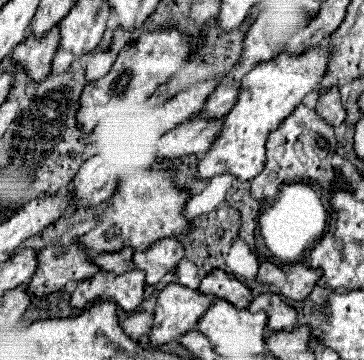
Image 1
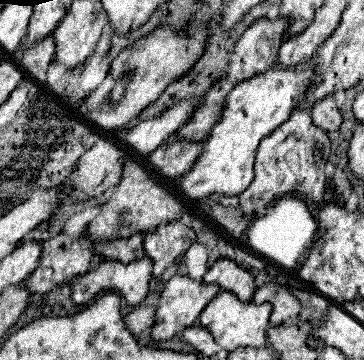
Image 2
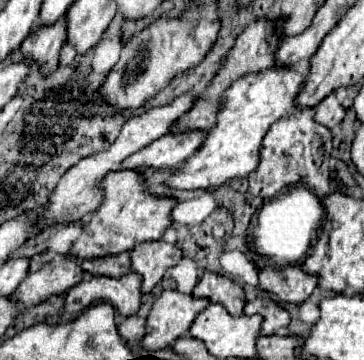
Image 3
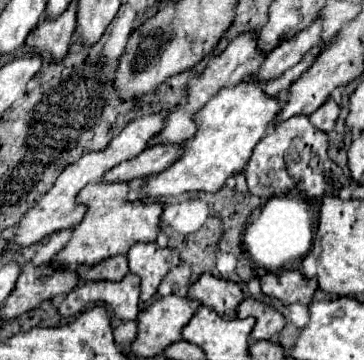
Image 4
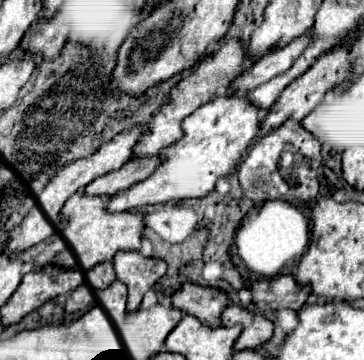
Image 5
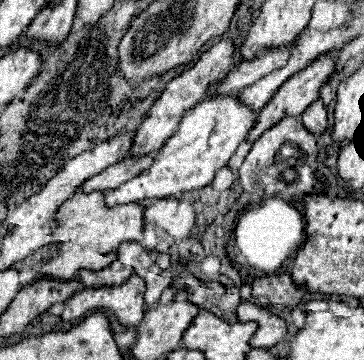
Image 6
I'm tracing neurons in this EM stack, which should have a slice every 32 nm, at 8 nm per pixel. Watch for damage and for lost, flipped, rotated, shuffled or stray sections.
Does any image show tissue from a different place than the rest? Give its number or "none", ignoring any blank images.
none

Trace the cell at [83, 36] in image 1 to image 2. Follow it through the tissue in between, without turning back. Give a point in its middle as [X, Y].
[76, 37]

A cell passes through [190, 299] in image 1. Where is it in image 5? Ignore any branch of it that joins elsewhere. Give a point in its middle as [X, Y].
[145, 333]

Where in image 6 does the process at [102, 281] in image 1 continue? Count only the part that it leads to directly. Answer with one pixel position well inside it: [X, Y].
[126, 303]

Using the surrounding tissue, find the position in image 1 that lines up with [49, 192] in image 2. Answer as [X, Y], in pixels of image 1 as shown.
[39, 207]

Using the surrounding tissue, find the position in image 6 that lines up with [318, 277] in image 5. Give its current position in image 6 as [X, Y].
[315, 273]

